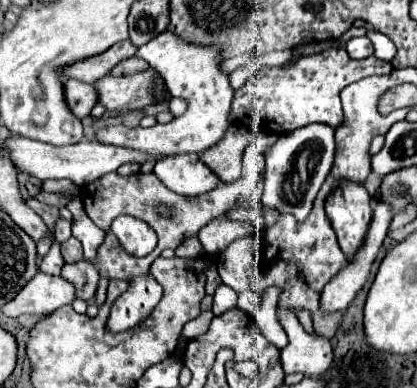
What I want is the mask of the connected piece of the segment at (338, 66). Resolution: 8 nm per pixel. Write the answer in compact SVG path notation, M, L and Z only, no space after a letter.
M325 49L323 53L307 55L297 59L291 65L283 67L263 67L253 77L247 79L243 87L235 91L229 119L237 123L243 115L253 115L257 119L269 119L281 125L283 133L303 127L310 123L324 123L338 127L343 121L343 109L339 101L339 93L349 83L355 83L363 77L375 73L389 73L393 65L389 61L381 61L377 57L367 57L363 61L349 59L345 49Z

